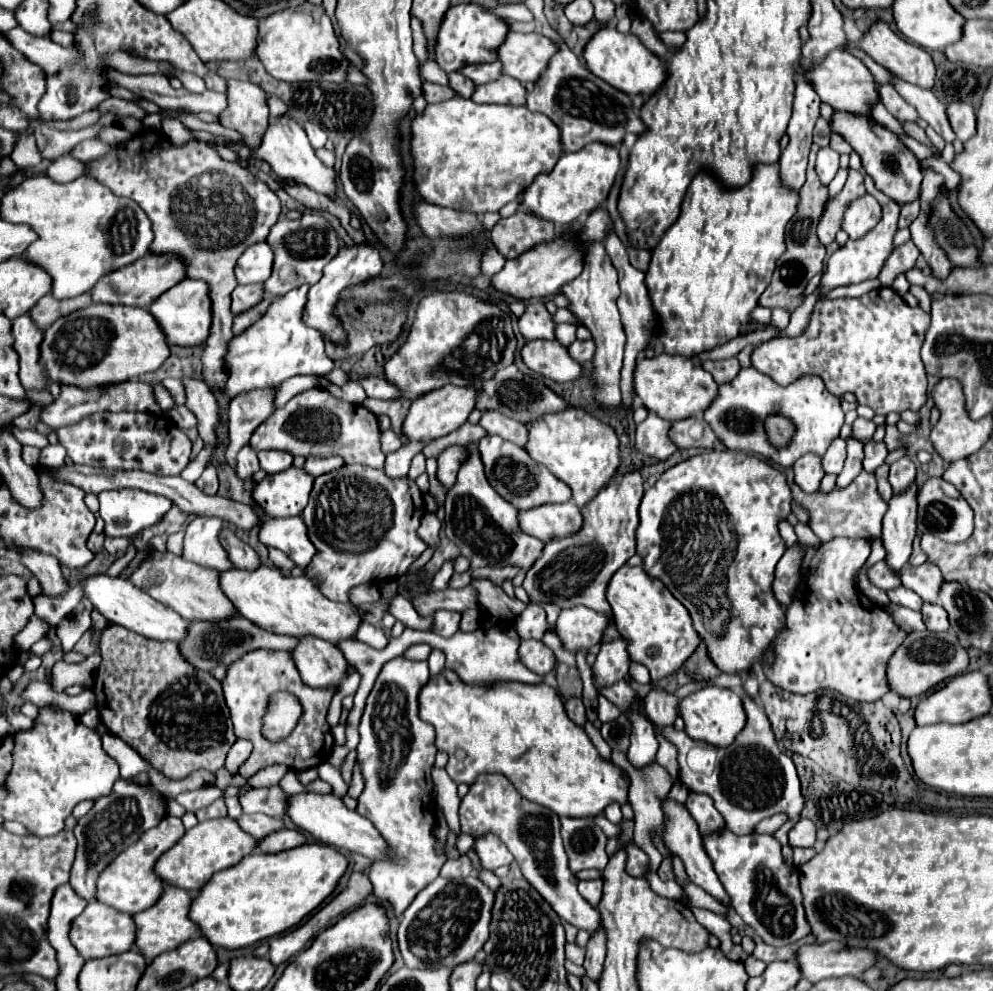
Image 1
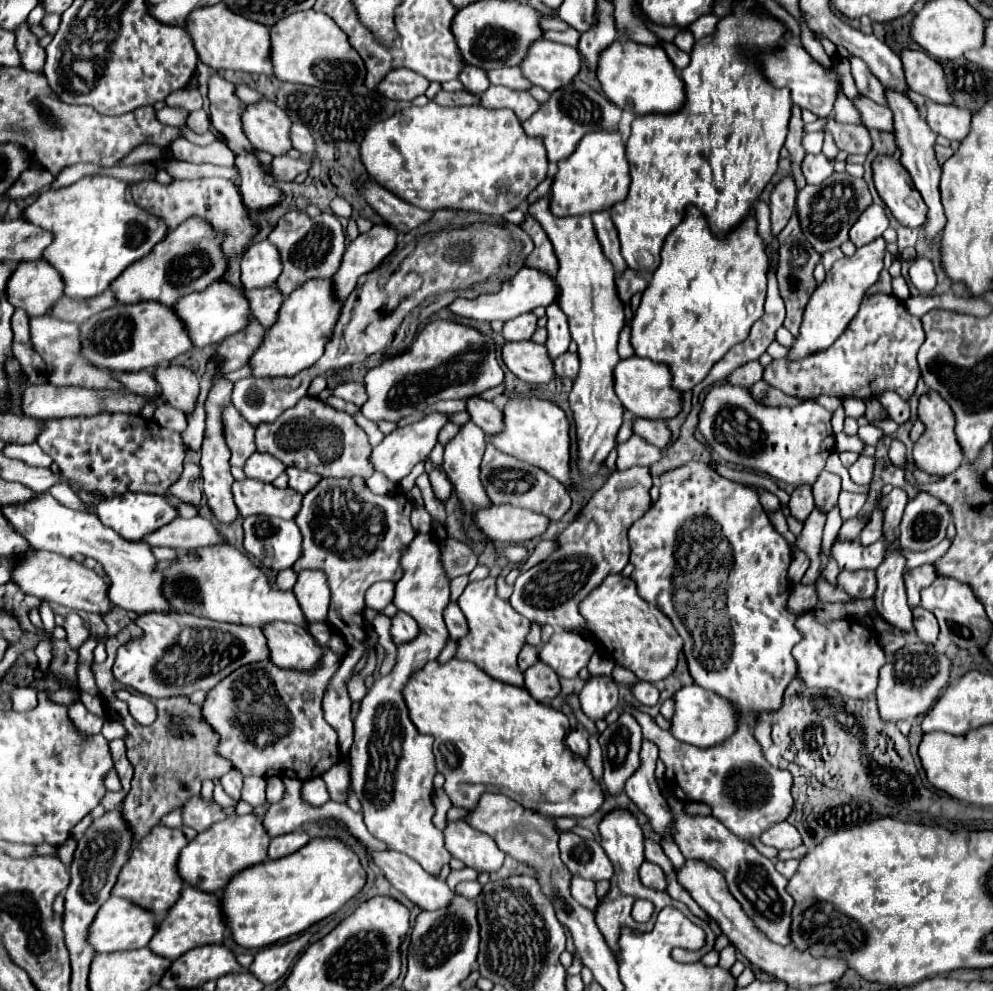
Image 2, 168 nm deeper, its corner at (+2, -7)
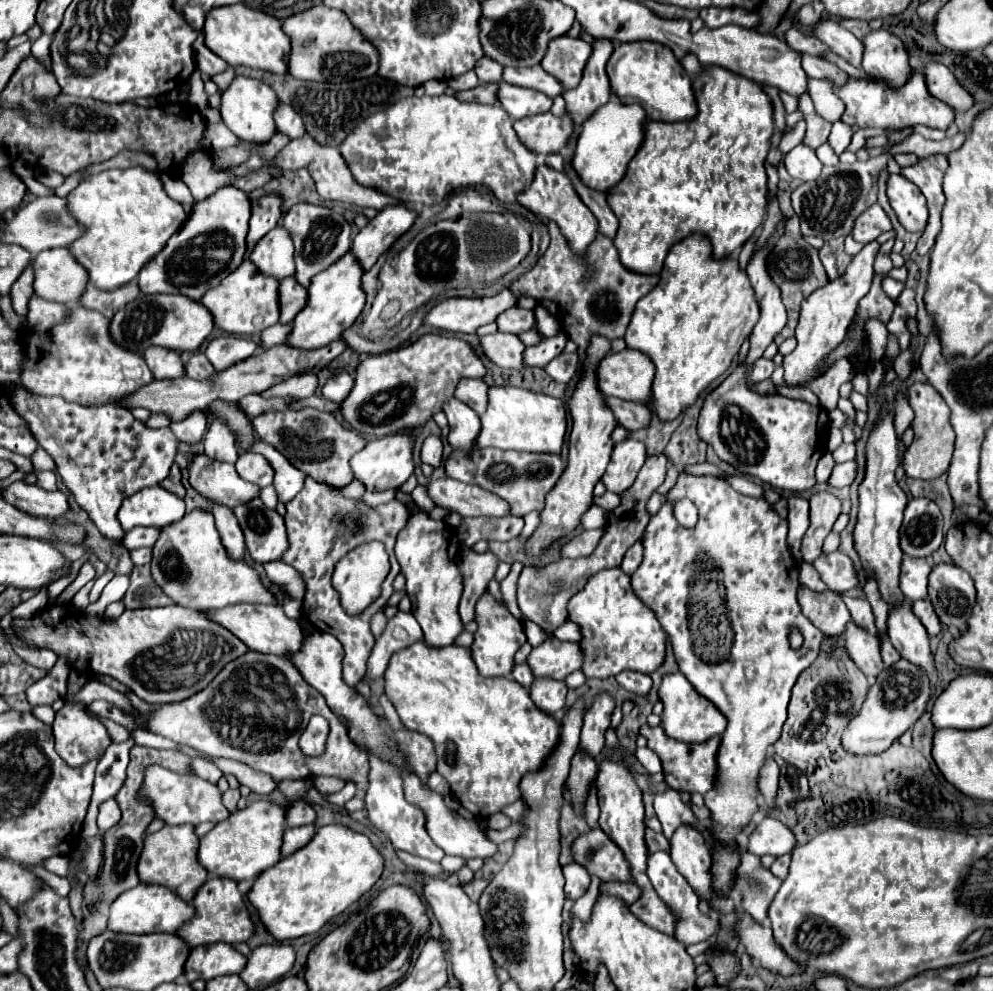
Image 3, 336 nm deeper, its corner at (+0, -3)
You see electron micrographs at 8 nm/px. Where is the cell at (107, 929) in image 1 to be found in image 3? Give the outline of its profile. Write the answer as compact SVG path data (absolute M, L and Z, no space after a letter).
M139 884L111 902L107 928L111 932L121 932L121 934L159 934L159 932L173 934L191 916L193 916L193 906L183 902L169 888L157 884Z

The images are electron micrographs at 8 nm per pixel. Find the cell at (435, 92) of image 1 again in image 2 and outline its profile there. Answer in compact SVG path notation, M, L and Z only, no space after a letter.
M441 90L433 102L437 102L439 106L469 106L469 104L479 104L479 96L475 96L467 90L461 90L461 92Z

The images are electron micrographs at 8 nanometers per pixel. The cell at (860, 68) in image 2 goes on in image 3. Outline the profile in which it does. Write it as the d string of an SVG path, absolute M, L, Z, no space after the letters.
M819 20L815 24L815 38L819 38L821 42L825 42L835 54L843 56L849 64L853 66L861 66L863 60L863 52L865 46L859 38L855 38L849 30L845 30L843 26L839 26L837 22L825 22Z

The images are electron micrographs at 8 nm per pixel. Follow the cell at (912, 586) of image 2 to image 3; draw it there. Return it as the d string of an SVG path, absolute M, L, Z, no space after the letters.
M903 558L899 582L905 598L909 598L911 602L927 598L927 578L931 570L933 566L927 562L927 558Z

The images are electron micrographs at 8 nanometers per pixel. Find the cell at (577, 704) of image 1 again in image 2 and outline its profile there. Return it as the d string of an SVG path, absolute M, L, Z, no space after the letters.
M579 724L575 730L571 730L569 732L569 736L567 736L567 746L571 748L571 752L575 754L575 756L579 756L579 758L587 758L589 756L589 734L587 734L587 730Z

